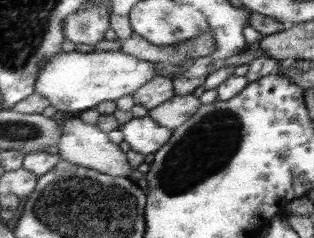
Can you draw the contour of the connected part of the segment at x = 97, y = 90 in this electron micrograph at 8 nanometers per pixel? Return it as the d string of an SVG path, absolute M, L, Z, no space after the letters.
M120 49L86 53L62 52L43 65L36 92L50 99L56 110L77 114L98 107L104 101L116 102L125 95L134 95L140 87L150 83L158 75L156 64L142 61Z

